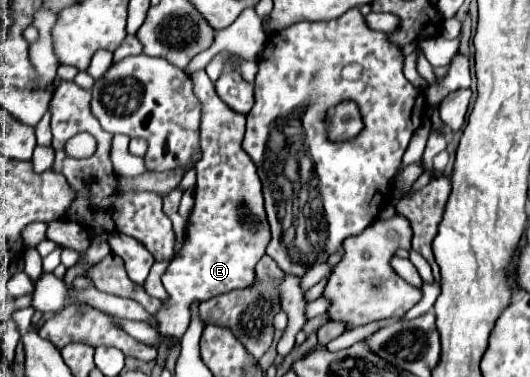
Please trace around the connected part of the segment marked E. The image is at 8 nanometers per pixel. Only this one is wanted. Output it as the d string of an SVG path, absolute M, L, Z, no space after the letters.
M199 70L191 74L195 96L203 104L203 118L201 118L201 160L195 164L197 170L197 186L195 186L195 206L191 210L191 216L187 220L185 228L185 244L177 252L177 256L169 262L169 268L161 277L163 286L169 295L165 302L165 308L159 310L153 316L155 330L161 336L169 338L181 338L185 330L189 328L187 322L187 308L193 300L209 300L219 294L231 292L235 288L247 288L255 280L255 266L265 256L267 244L269 244L269 222L263 206L263 194L261 194L261 182L255 170L255 164L241 148L243 134L245 134L245 116L239 112L233 112L215 92L213 82L205 74L205 70Z

